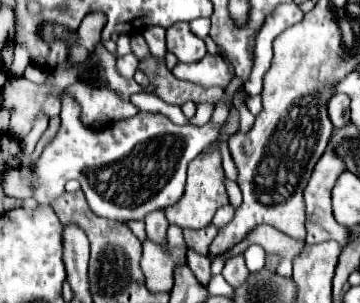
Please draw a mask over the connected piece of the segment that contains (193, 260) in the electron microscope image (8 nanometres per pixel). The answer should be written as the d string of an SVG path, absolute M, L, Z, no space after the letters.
M187 251L187 265L189 269L193 269L193 275L197 277L197 281L201 281L201 285L209 285L211 281L211 257L199 255L195 251Z

